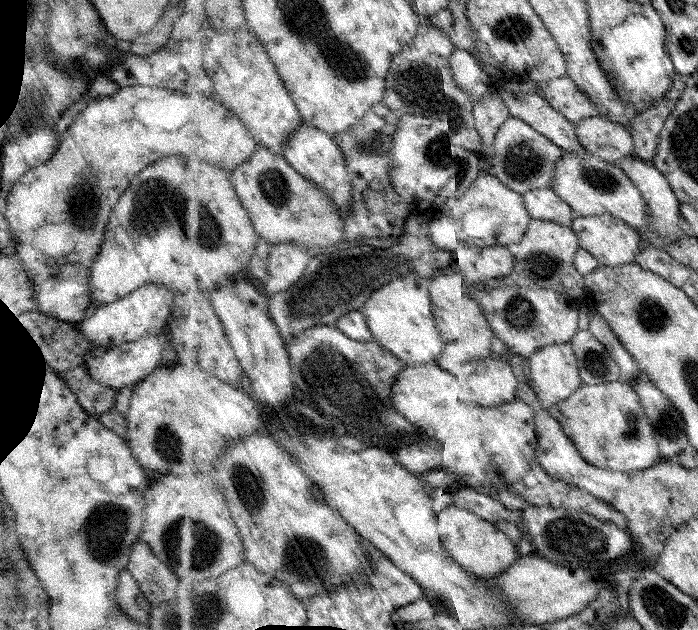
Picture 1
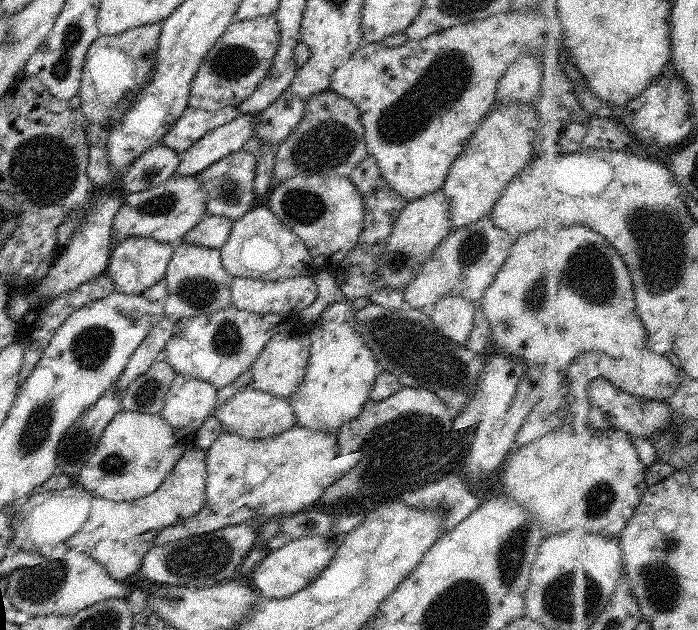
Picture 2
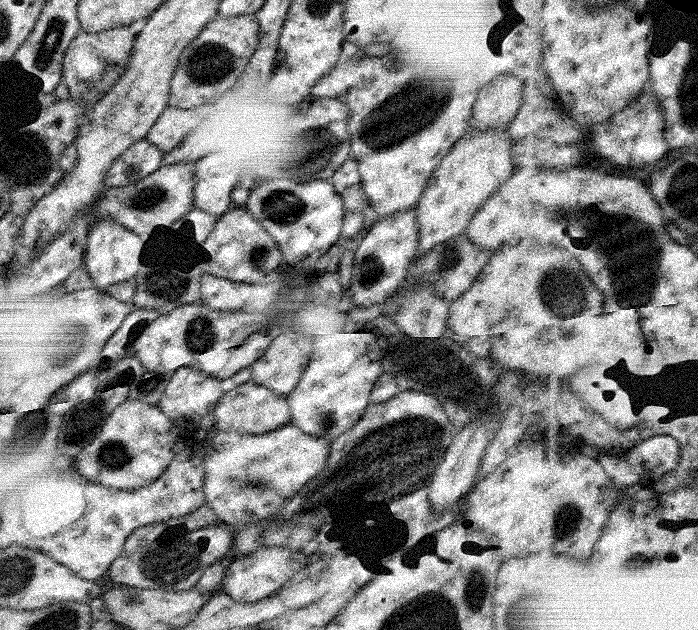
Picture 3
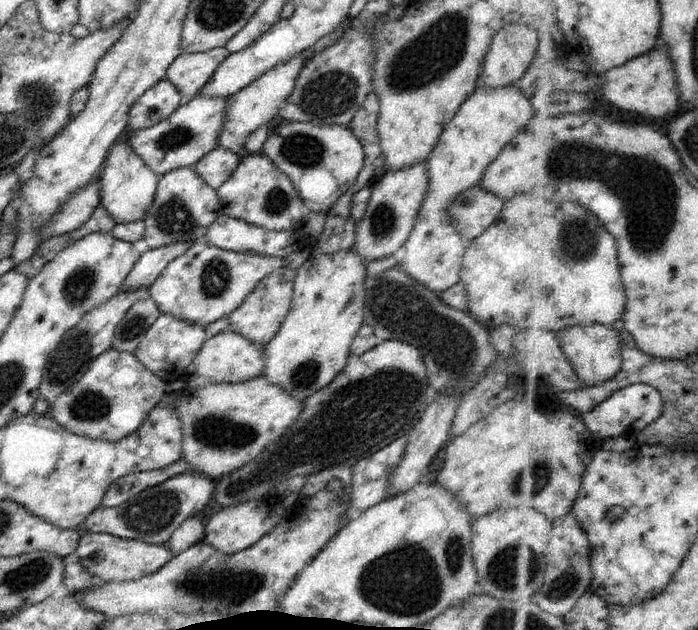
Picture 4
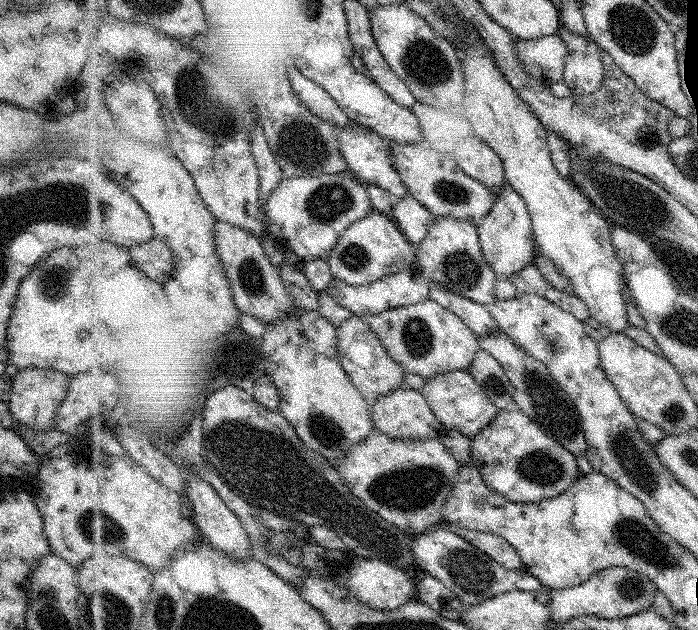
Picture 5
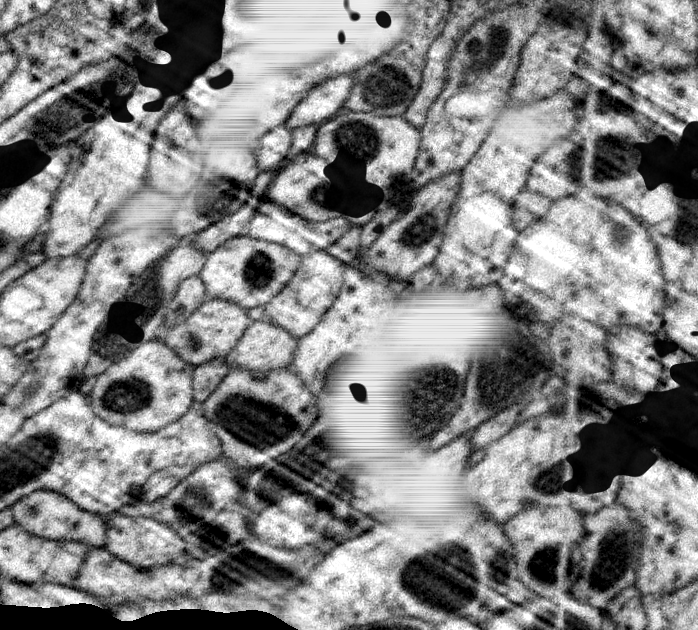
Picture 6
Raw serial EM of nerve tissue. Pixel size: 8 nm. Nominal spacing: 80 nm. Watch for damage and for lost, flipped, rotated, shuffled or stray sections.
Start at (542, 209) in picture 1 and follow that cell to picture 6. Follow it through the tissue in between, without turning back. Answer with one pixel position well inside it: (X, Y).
(273, 149)

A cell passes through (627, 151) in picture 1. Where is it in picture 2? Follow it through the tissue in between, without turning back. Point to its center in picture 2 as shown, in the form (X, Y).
(158, 165)

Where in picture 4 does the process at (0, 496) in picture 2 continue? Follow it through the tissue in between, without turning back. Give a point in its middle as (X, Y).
(89, 273)

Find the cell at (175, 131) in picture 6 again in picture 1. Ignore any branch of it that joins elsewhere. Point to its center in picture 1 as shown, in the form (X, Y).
(611, 241)

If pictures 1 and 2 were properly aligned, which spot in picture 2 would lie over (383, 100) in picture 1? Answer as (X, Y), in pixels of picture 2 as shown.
(363, 158)

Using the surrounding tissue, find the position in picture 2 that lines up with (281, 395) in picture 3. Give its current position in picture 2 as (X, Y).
(278, 399)

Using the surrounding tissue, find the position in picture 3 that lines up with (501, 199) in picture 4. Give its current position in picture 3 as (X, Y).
(486, 255)

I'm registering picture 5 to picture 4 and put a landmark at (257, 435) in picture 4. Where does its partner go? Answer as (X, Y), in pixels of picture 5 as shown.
(367, 490)

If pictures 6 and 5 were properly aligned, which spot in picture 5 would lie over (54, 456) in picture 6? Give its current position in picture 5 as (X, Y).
(611, 533)

